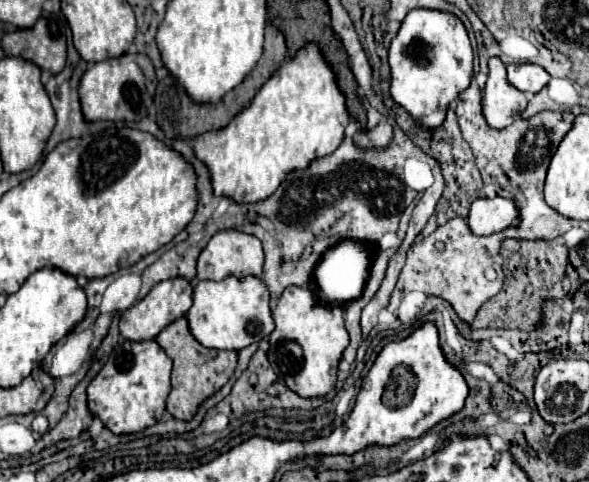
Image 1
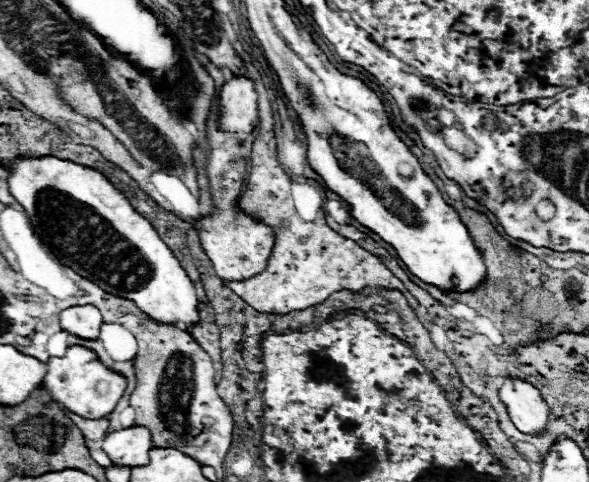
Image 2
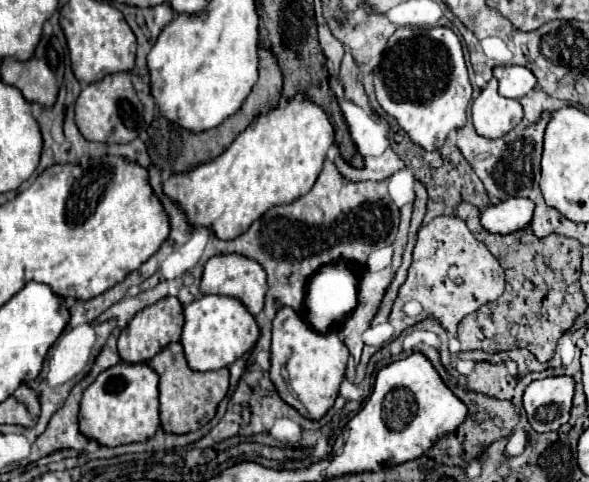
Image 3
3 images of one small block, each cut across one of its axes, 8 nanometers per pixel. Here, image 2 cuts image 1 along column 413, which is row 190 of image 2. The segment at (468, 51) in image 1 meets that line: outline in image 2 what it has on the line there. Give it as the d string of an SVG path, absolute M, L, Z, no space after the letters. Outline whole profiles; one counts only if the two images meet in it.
M54 156L46 158L20 158L8 168L8 186L16 202L26 210L30 224L34 226L40 240L54 252L54 256L76 274L92 280L102 290L134 300L142 312L160 322L176 322L182 328L190 322L198 322L198 300L190 278L186 276L180 262L174 258L170 248L162 242L154 226L142 218L122 192L118 192L108 178L98 170L84 168L70 160L58 160Z

